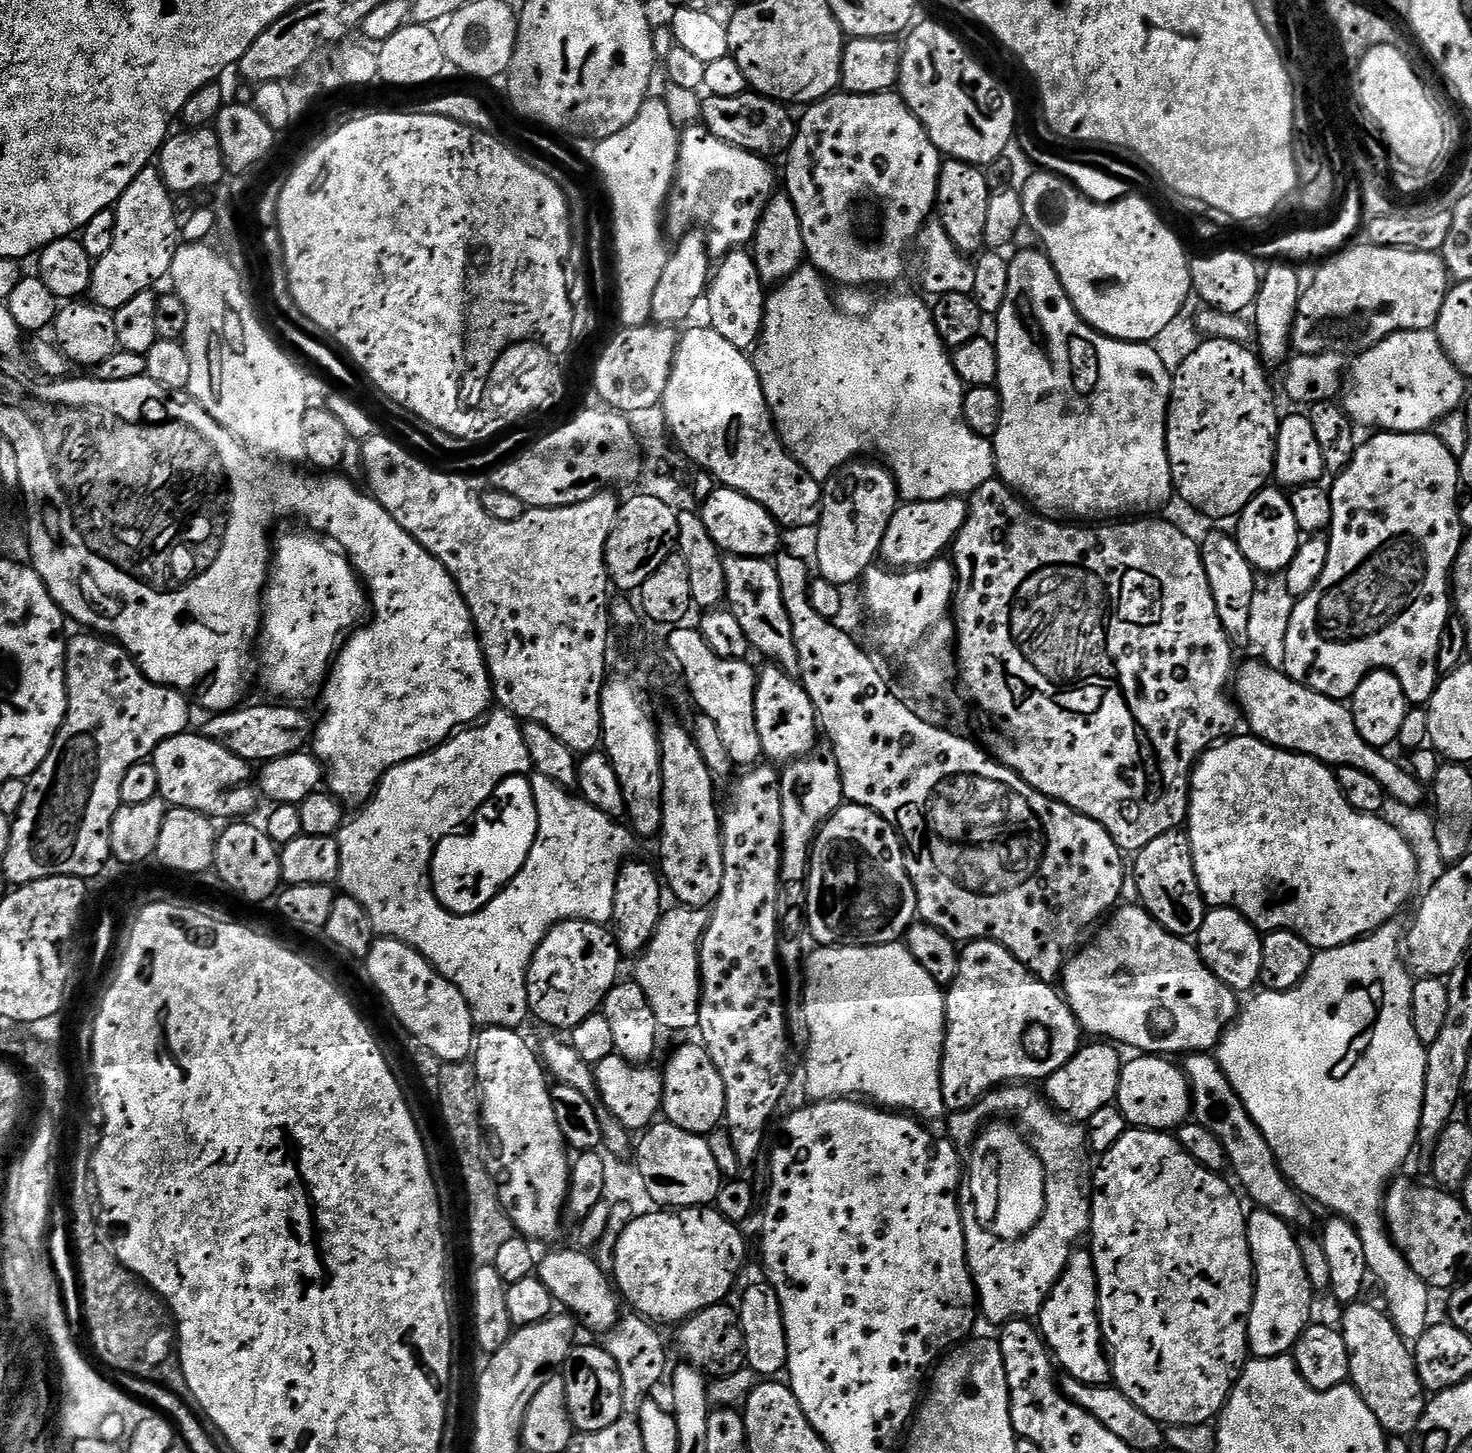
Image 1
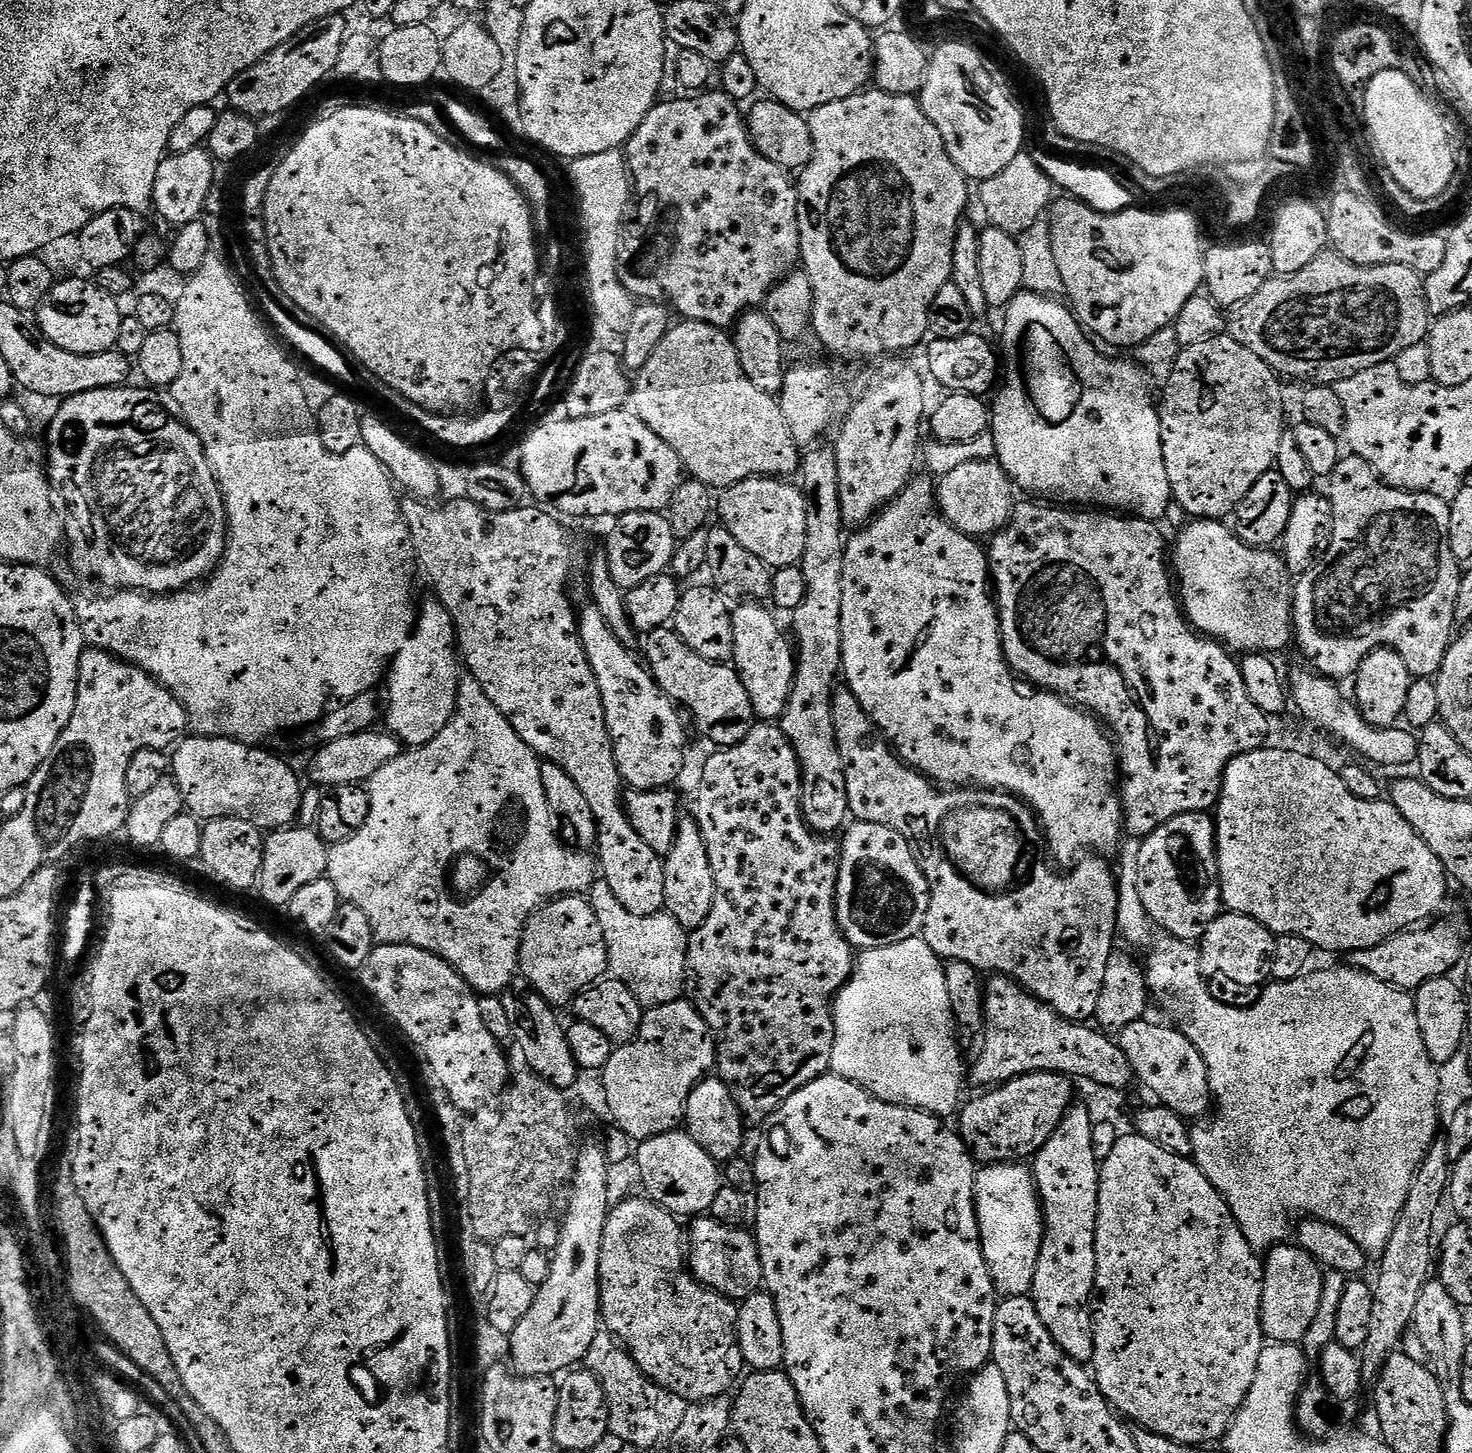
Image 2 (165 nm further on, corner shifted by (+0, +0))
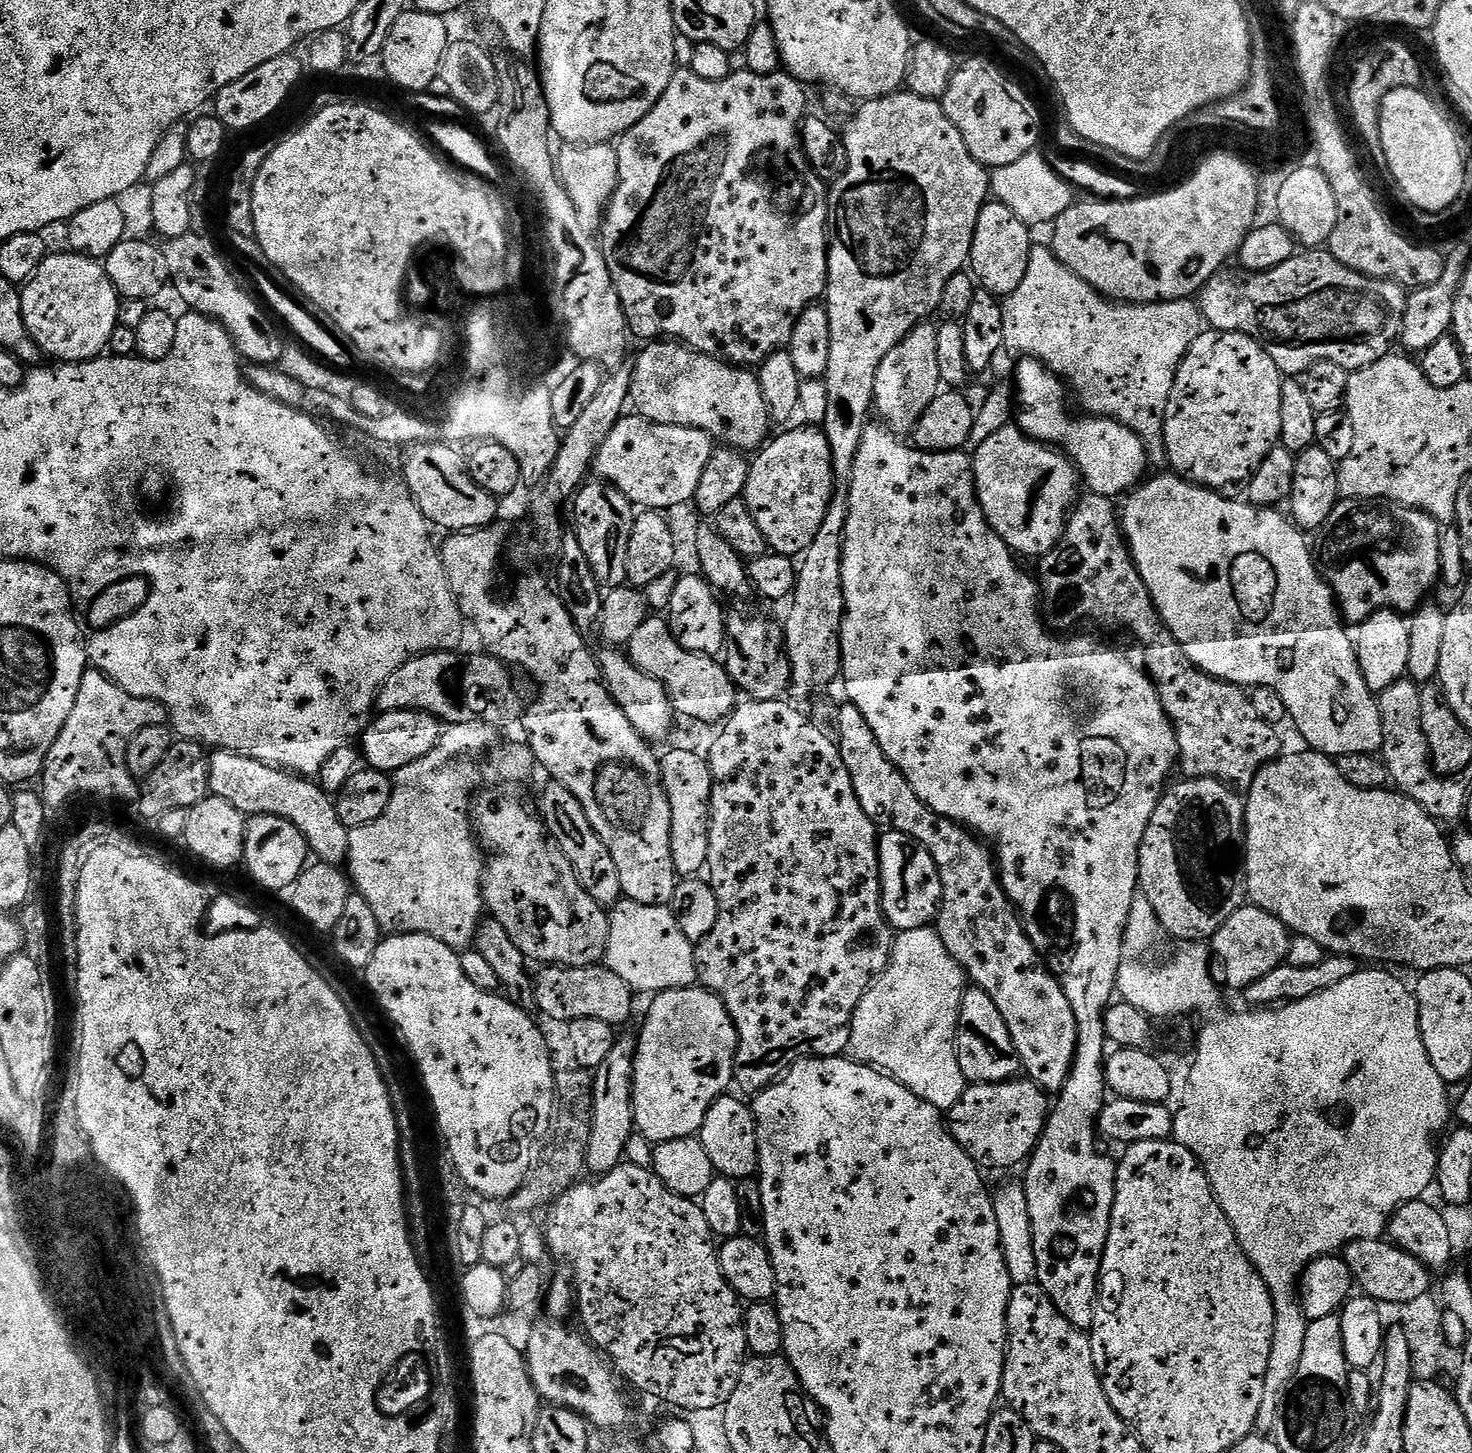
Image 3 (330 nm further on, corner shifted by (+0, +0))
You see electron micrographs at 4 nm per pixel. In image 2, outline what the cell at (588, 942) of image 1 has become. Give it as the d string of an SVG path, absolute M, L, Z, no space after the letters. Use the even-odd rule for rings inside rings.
M561 895L533 912L520 943L519 971L548 1004L571 1005L586 985L605 975L607 967L608 947L602 926L598 924L591 903L583 895Z

